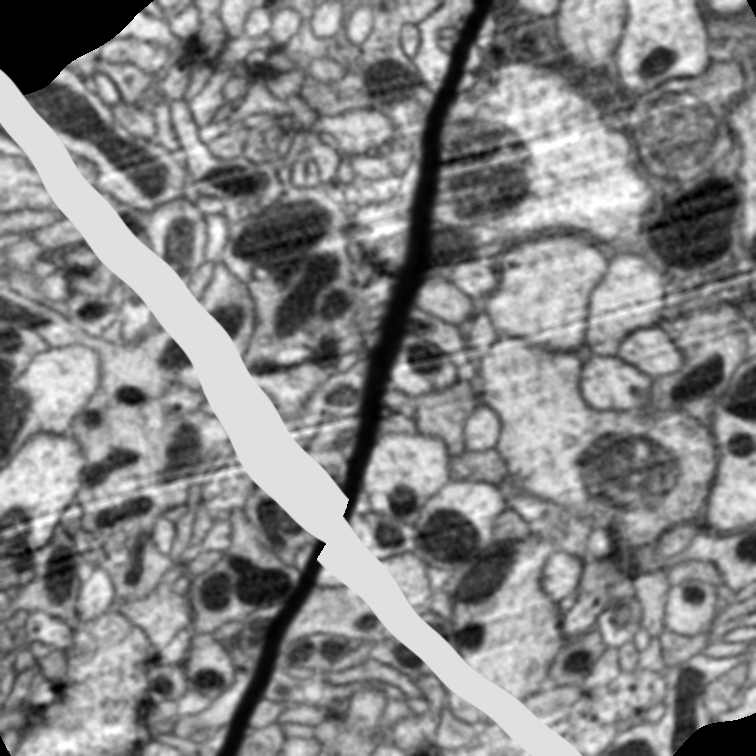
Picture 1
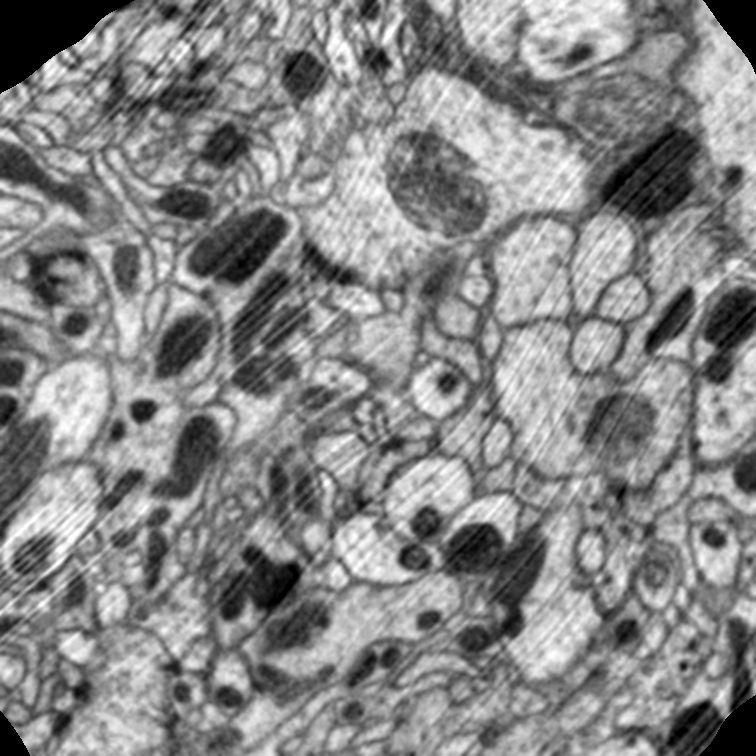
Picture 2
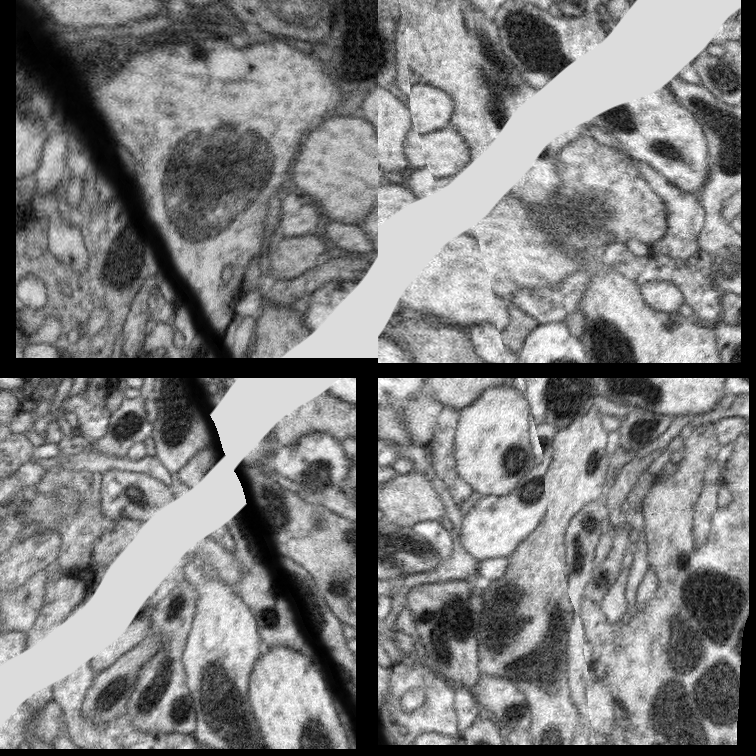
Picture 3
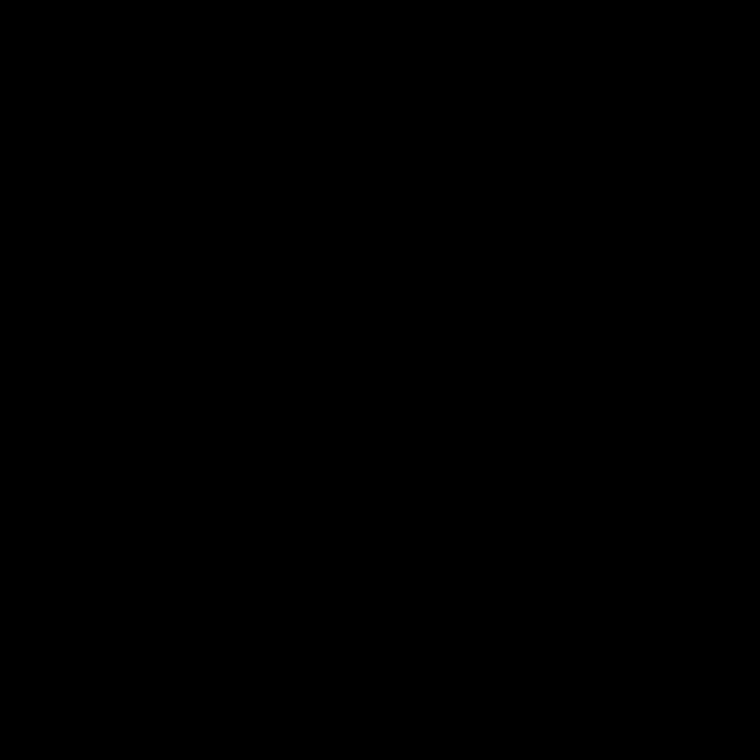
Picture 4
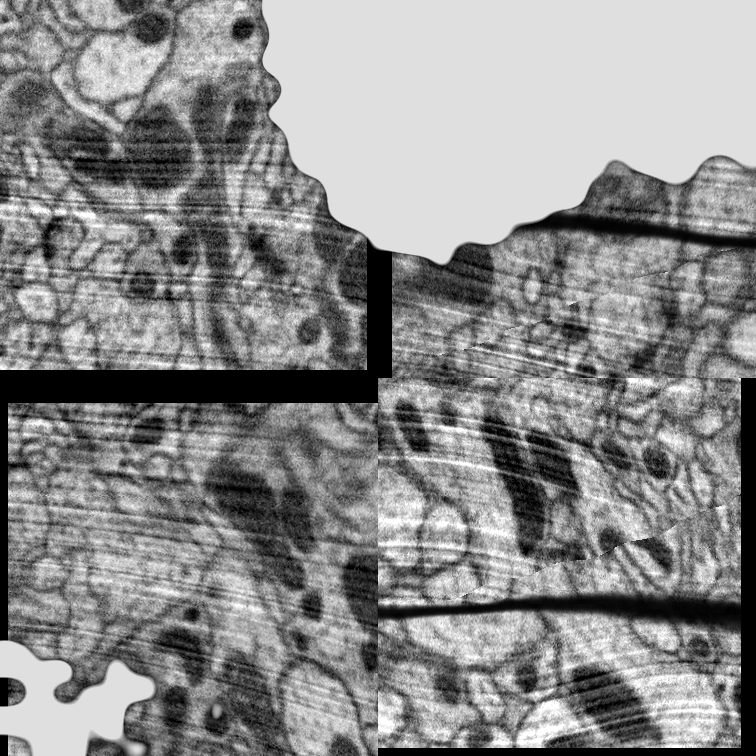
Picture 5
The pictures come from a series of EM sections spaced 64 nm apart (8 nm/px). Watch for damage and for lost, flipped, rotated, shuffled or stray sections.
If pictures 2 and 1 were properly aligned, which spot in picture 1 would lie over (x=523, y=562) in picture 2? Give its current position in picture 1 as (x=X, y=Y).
(x=494, y=563)

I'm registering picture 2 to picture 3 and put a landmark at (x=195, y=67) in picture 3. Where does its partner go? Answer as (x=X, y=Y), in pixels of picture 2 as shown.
(x=479, y=108)

